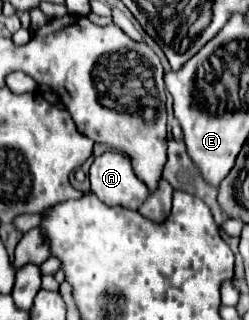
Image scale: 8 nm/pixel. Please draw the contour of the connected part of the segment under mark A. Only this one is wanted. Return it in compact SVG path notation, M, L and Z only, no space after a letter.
M117 150L97 156L89 172L91 192L109 206L137 210L147 200L147 186L133 174L131 162Z

